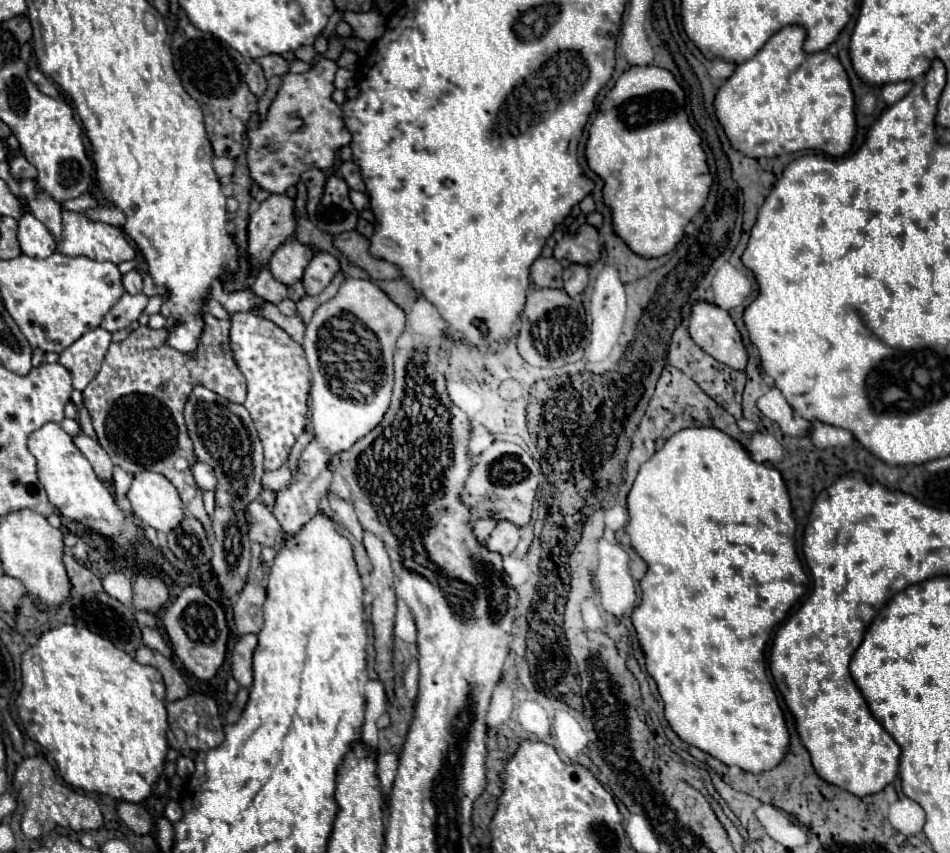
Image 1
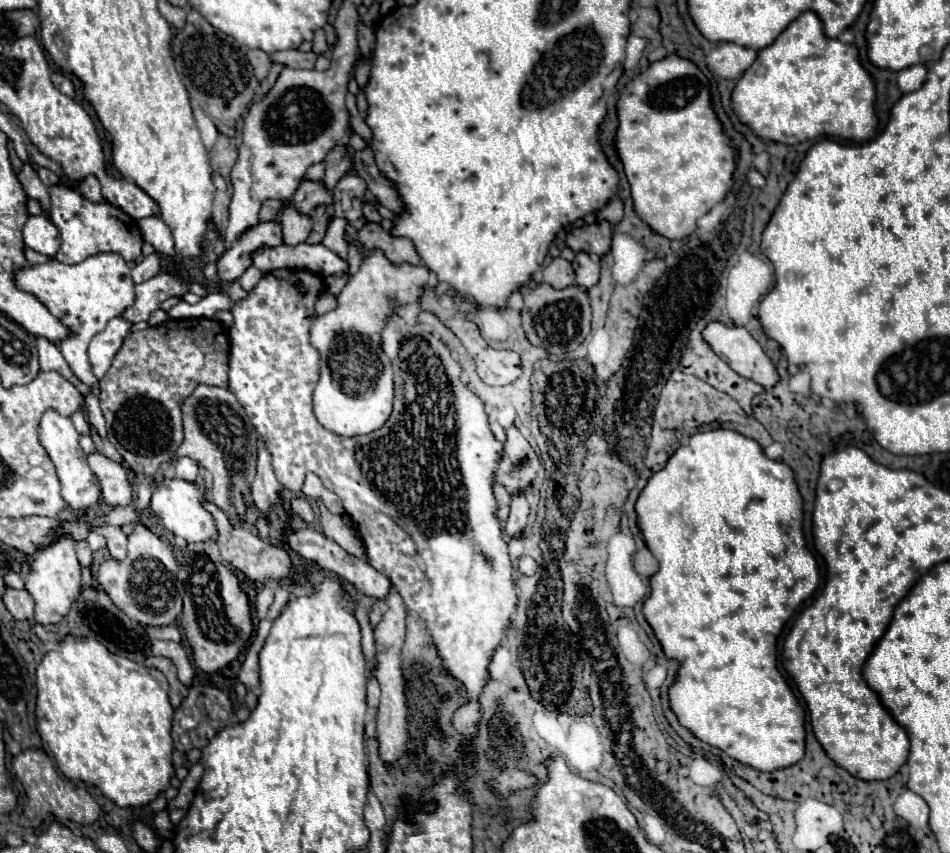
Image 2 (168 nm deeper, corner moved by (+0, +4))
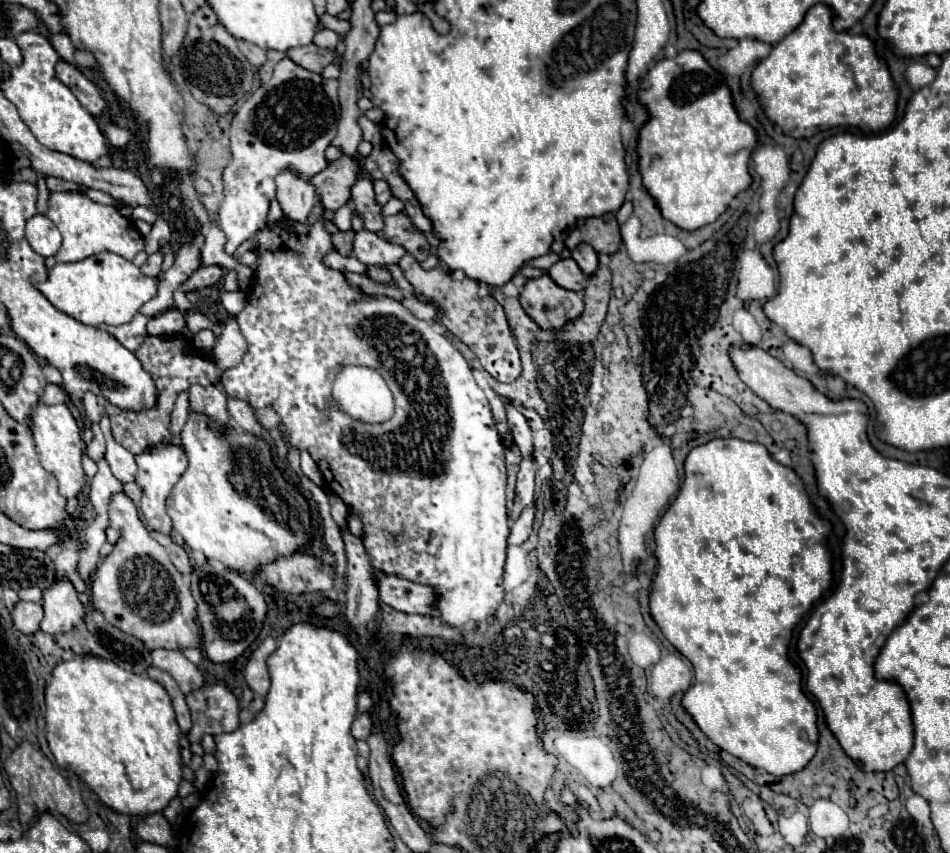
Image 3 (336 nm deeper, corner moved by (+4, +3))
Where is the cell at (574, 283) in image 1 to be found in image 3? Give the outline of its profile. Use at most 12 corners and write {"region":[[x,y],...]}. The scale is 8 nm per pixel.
{"region":[[587,243],[577,245],[571,257],[583,273],[595,273],[597,251]]}

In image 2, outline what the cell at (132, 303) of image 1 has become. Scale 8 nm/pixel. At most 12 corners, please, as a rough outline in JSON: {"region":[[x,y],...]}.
{"region":[[157,274],[135,286],[135,302],[121,314],[127,322],[149,320],[163,300],[183,296],[187,284]]}

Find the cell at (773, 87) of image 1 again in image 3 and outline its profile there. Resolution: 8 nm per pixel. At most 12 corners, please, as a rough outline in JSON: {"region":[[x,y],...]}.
{"region":[[823,3],[755,67],[795,139],[883,131],[899,89],[865,35]]}

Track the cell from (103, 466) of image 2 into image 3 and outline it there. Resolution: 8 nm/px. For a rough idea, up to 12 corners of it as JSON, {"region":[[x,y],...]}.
{"region":[[125,493],[91,601],[149,651],[197,649],[189,581]]}

